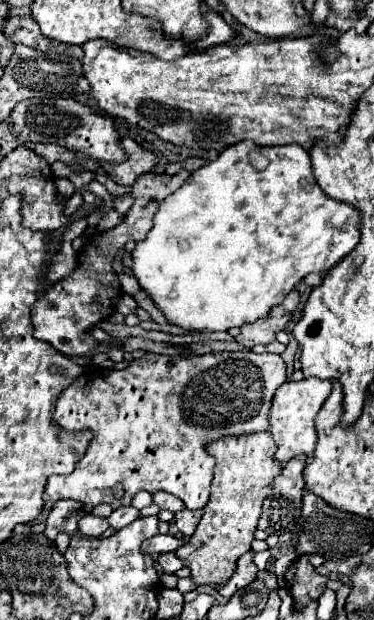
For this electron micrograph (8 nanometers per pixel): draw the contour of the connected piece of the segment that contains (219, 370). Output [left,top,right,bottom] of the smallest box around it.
[46,351,286,509]

